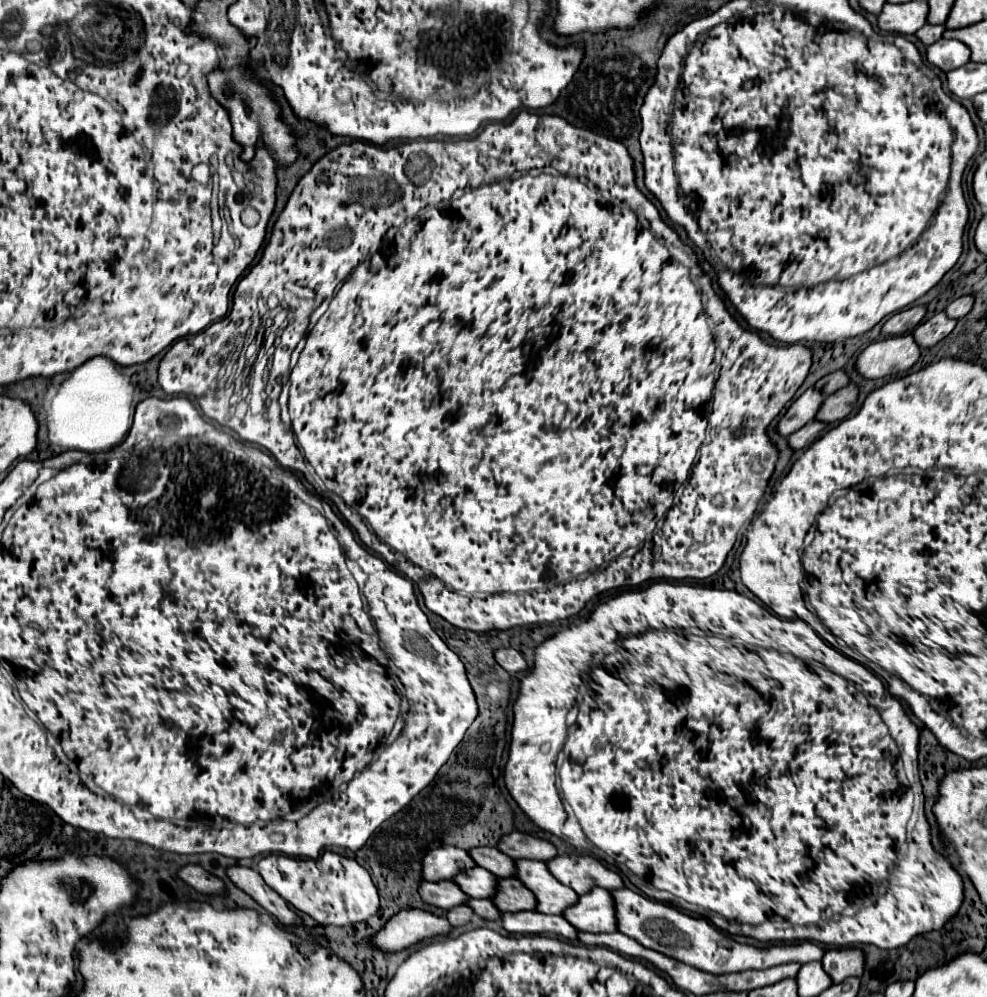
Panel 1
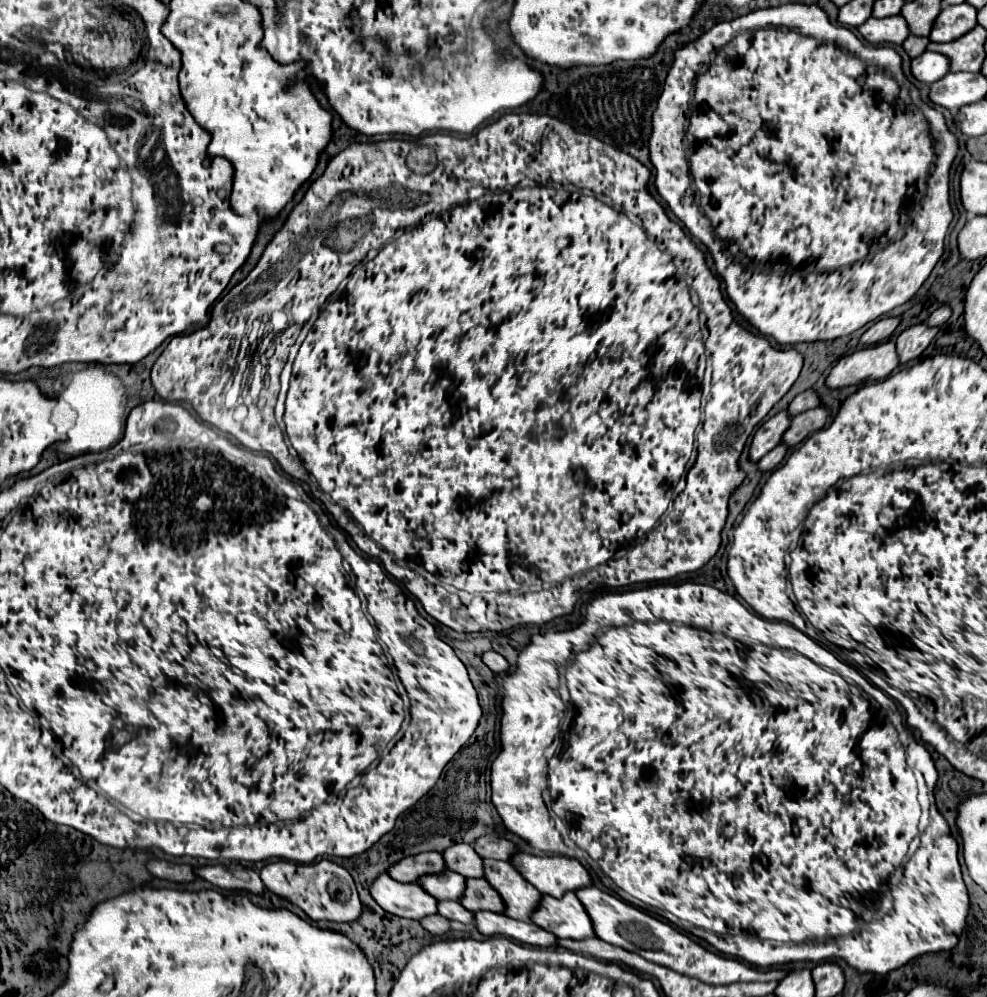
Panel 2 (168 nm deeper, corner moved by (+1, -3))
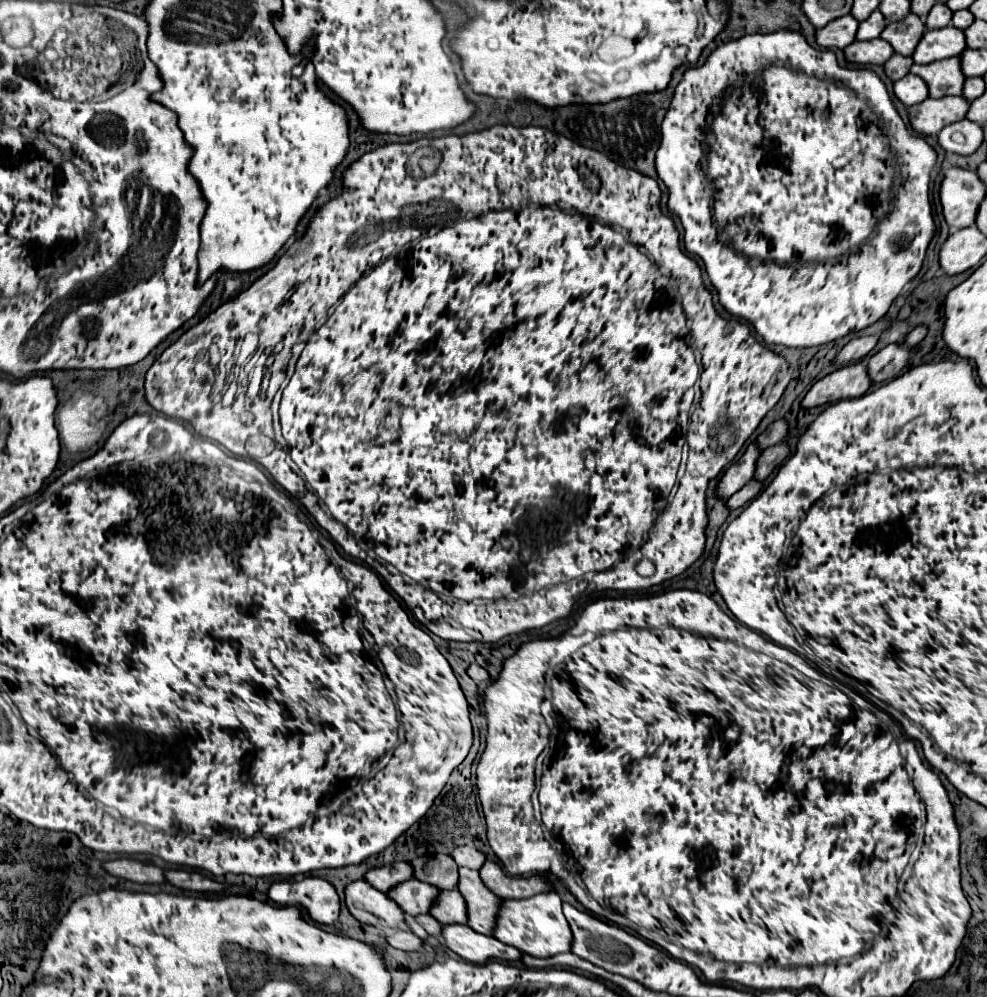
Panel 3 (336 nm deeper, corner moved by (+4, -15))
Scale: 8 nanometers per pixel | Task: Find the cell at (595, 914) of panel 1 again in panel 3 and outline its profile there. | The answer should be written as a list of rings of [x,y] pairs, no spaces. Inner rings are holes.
[[[537,894],[525,900],[505,900],[505,908],[501,908],[501,920],[497,920],[497,932],[493,932],[505,944],[513,944],[521,948],[523,954],[531,954],[537,958],[555,956],[561,952],[569,952],[573,944],[571,928],[561,910],[559,894]]]

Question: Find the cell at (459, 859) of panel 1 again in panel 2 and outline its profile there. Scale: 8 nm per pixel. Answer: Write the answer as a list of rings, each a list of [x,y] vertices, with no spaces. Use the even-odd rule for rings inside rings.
[[[420,852],[392,864],[392,868],[388,868],[388,876],[398,882],[416,882],[424,874],[438,874],[442,870],[446,870],[446,866],[440,852]]]

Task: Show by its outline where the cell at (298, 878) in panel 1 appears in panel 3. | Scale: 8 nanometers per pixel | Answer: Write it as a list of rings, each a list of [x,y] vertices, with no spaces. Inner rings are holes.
[[[303,878],[299,882],[273,882],[269,898],[279,906],[303,906],[307,914],[319,924],[335,924],[339,920],[341,900],[331,882],[325,878]]]

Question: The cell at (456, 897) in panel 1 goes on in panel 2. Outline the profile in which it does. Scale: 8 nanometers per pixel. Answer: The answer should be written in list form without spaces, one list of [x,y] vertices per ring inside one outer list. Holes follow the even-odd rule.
[[[380,874],[372,882],[370,896],[384,912],[410,920],[420,920],[424,916],[436,914],[438,904],[438,900],[426,894],[418,884],[402,884],[392,880],[388,874]]]

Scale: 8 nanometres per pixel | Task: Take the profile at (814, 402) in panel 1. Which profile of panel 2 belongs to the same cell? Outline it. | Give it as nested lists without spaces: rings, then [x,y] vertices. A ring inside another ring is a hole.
[[[786,410],[772,416],[768,422],[764,422],[752,438],[748,458],[752,462],[758,462],[762,456],[766,456],[774,446],[778,446],[782,442],[782,434],[786,432],[788,426],[790,426],[790,418],[788,418]]]

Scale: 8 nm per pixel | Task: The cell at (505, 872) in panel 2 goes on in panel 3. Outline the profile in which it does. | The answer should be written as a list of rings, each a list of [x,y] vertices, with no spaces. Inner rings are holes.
[[[459,868],[457,890],[465,896],[467,902],[467,912],[469,912],[467,924],[475,928],[475,932],[493,934],[497,924],[495,920],[499,916],[499,908],[503,900],[485,886],[477,870],[469,870],[469,868]]]

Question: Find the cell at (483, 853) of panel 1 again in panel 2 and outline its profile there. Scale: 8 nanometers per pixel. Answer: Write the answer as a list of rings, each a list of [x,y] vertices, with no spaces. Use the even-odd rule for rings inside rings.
[[[454,844],[442,852],[448,870],[462,874],[464,878],[482,876],[482,858],[470,844]]]

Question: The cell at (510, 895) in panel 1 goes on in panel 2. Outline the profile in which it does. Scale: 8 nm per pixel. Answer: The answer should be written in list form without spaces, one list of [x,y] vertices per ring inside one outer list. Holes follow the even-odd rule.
[[[466,878],[466,892],[464,898],[458,900],[464,904],[464,908],[470,908],[470,912],[478,910],[490,910],[490,912],[502,912],[504,904],[498,892],[484,880],[484,878]]]

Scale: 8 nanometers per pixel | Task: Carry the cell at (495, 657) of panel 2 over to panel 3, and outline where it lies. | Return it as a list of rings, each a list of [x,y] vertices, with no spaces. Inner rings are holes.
[[[471,664],[469,668],[467,668],[467,674],[475,680],[475,682],[489,682],[489,672],[483,668],[483,666],[479,666],[479,664]]]

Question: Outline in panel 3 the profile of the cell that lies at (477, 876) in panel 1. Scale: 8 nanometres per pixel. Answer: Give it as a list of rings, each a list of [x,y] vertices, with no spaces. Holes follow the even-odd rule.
[[[407,880],[405,884],[399,884],[397,888],[393,888],[393,892],[389,892],[389,896],[393,896],[393,900],[397,900],[401,904],[401,908],[405,908],[405,912],[409,912],[409,916],[419,916],[419,914],[427,914],[429,908],[435,904],[439,888],[421,880]]]

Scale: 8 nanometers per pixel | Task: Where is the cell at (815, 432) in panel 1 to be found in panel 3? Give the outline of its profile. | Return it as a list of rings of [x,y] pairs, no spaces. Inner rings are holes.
[[[751,480],[751,482],[747,482],[739,492],[735,492],[735,494],[727,500],[727,506],[729,506],[731,510],[735,510],[735,508],[747,504],[749,500],[753,500],[753,498],[761,492],[761,488],[763,488],[763,482],[759,482],[759,480]]]

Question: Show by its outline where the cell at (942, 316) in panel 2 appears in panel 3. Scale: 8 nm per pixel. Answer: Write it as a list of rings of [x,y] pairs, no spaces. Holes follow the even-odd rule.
[[[917,326],[917,328],[913,328],[913,330],[907,334],[907,338],[905,338],[905,346],[915,348],[925,336],[927,336],[927,326]]]

